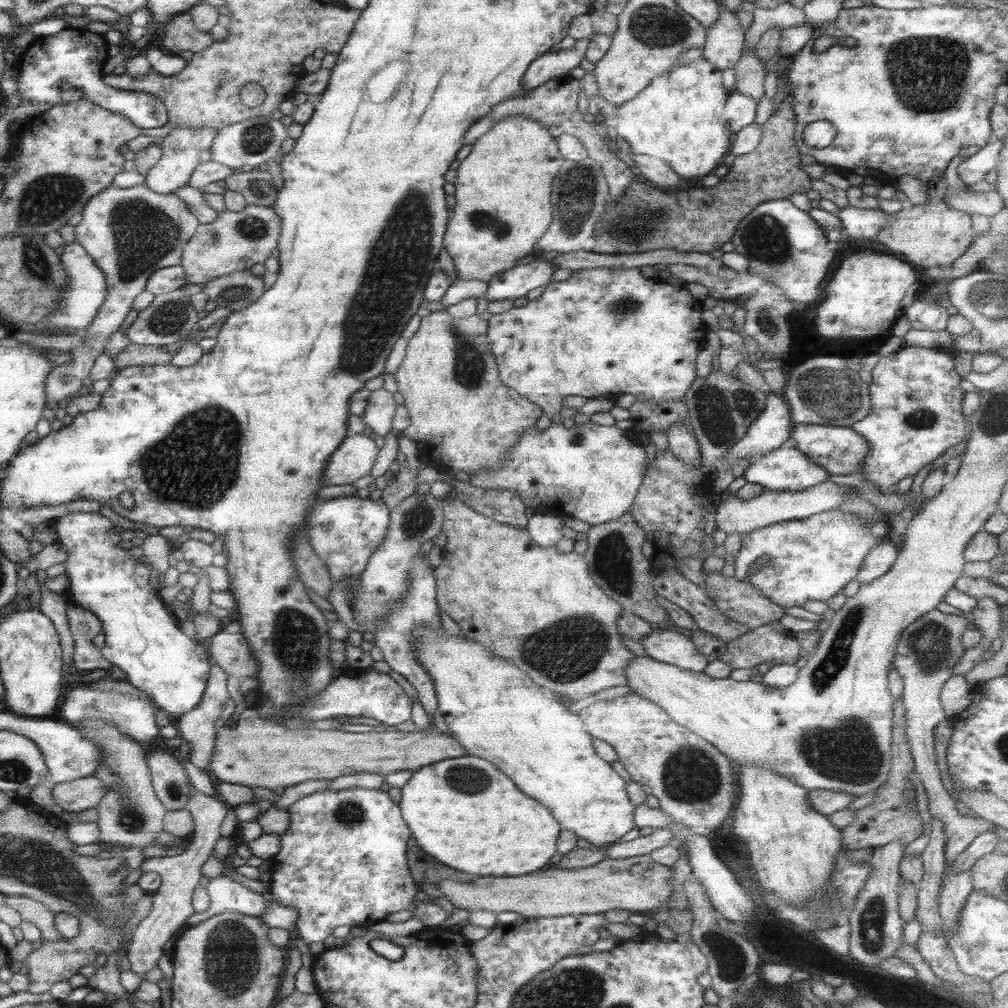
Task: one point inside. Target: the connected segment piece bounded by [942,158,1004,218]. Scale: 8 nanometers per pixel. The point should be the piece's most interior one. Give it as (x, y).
(988, 203)

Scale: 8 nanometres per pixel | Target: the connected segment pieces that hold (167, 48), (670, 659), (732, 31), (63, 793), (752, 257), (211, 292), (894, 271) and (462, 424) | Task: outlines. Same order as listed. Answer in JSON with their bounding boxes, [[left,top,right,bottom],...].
[[157,13,213,56],[639,628,708,672],[701,9,743,70],[50,775,106,813],[730,199,835,308],[189,269,263,313],[813,252,917,342],[393,310,542,477]]

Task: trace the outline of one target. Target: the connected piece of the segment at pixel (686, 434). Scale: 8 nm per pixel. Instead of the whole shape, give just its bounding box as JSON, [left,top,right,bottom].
[666,422,701,467]

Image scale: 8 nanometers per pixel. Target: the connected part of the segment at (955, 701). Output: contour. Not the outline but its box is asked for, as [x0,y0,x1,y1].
[939,675,973,716]

